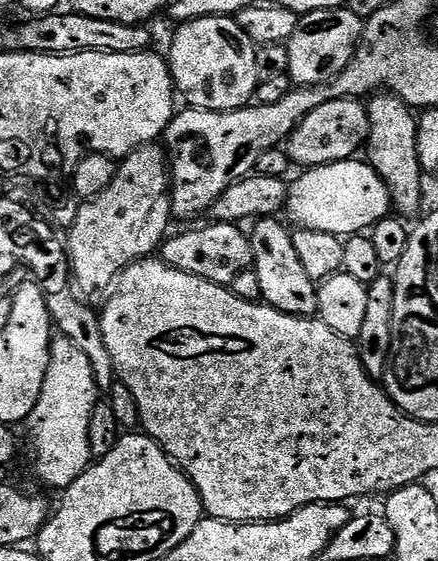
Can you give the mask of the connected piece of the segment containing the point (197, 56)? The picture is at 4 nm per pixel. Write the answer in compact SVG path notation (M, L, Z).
M206 16L196 20L184 20L178 25L175 37L171 40L171 79L180 97L187 99L192 108L204 108L210 112L232 112L246 108L252 103L255 89L261 79L257 70L257 46L241 30L235 16Z

